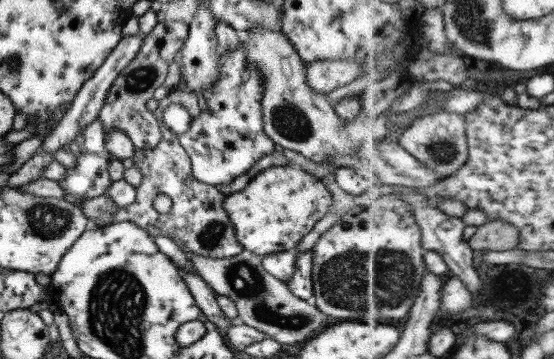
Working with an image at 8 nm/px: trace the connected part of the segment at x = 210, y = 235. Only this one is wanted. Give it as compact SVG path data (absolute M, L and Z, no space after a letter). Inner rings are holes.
M180 77L175 88L158 101L159 104L154 110L153 115L159 124L159 141L155 147L147 148L144 151L135 151L132 155L132 166L136 167L141 174L141 181L135 187L135 201L125 207L118 207L111 215L111 221L104 223L94 219L94 227L106 226L110 223L127 221L134 223L137 227L144 229L150 236L162 235L171 241L178 239L186 251L190 251L199 257L209 257L213 259L223 259L237 255L242 247L235 239L232 223L228 221L227 214L222 206L222 201L228 195L241 191L255 175L267 167L279 167L288 164L289 161L281 152L273 151L269 155L260 157L247 171L234 177L231 183L219 185L207 185L201 183L193 177L190 168L190 159L186 151L180 146L176 133L169 131L162 124L162 111L167 105L183 106L192 118L200 114L197 105L198 96L191 92ZM163 193L171 199L171 206L167 213L159 214L153 208L153 199Z

